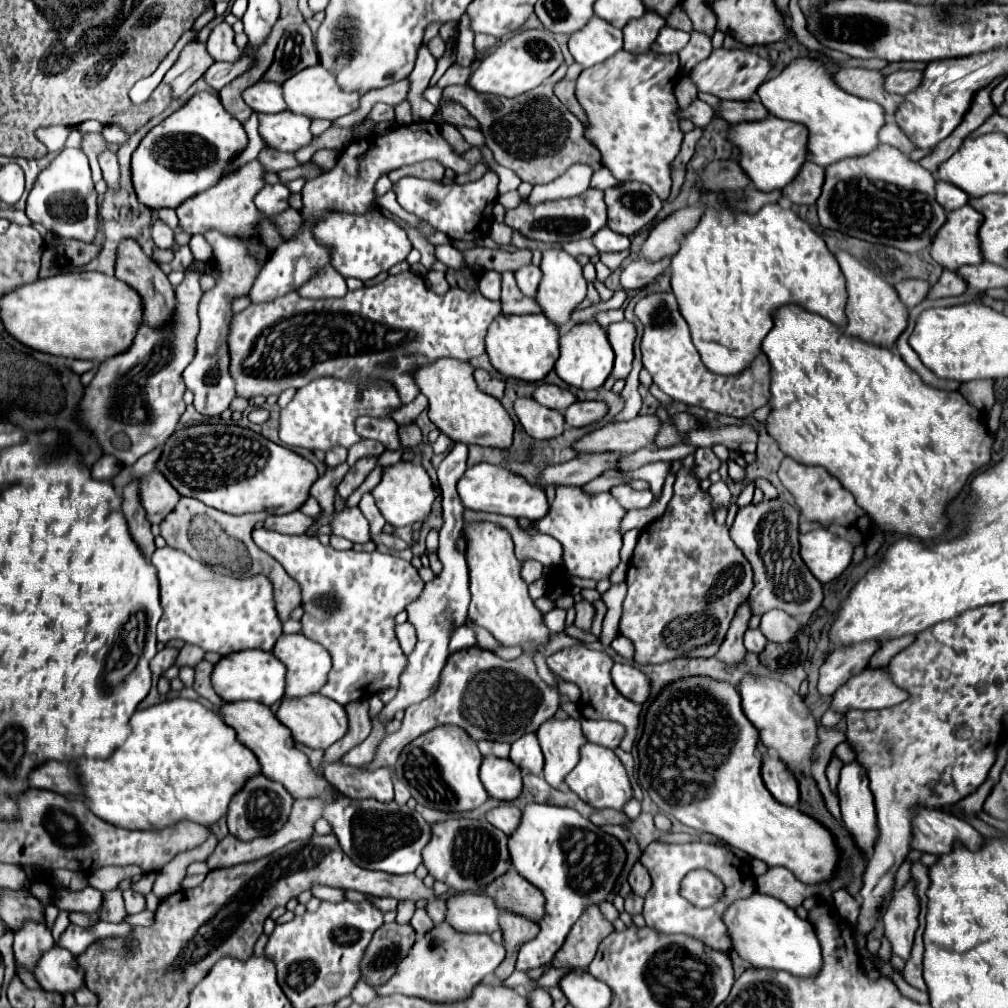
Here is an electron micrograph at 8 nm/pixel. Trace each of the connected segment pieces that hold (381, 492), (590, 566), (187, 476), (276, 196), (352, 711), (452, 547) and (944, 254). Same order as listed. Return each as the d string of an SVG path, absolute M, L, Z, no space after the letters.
M400 461L396 465L384 467L382 479L372 489L372 495L376 499L376 507L384 515L386 523L390 523L392 527L406 527L406 525L414 525L416 521L424 521L436 499L434 489L432 489L432 479L426 473L426 469L410 461Z
M560 485L556 489L556 499L550 513L540 521L518 519L518 527L526 531L528 527L536 527L538 533L552 535L562 543L562 565L548 573L548 591L552 589L566 589L572 577L580 579L610 579L612 571L620 563L620 547L622 547L622 533L620 523L624 519L624 507L612 497L612 493L586 493L582 487Z
M196 425L176 431L164 445L164 453L158 461L158 471L168 477L172 487L186 497L196 497L202 503L216 507L230 515L258 513L266 511L270 515L286 515L304 505L310 495L312 483L318 479L318 469L314 463L294 453L288 447L276 445L270 439L246 431L234 425Z
M276 183L276 185L264 185L258 195L256 195L256 207L266 213L268 217L284 211L288 207L288 187L282 185L282 183Z
M367 700L354 701L346 705L346 713L348 713L348 733L344 739L336 741L336 745L328 747L324 751L322 763L320 767L316 767L316 771L322 775L324 773L324 765L326 761L334 761L340 759L344 753L348 753L352 747L360 745L371 732L372 725L369 717L369 704Z
M456 443L454 449L444 457L444 461L438 467L438 483L442 489L442 507L444 507L444 527L440 529L440 547L438 557L442 561L442 571L424 585L424 591L418 599L414 599L408 607L408 621L414 625L418 643L414 653L408 655L408 669L400 677L400 689L396 697L384 705L380 713L380 721L386 725L394 719L396 711L404 711L412 703L420 703L432 695L432 689L438 687L440 671L448 659L448 641L454 629L466 623L468 603L470 603L470 591L468 591L468 567L464 553L456 547L456 541L460 539L460 531L464 529L464 503L460 501L460 495L456 491L456 483L462 479L466 471L466 457L468 447L464 443Z
M972 205L948 211L946 225L942 225L932 239L932 259L950 271L956 271L962 265L982 263L978 239L980 221L984 221L984 215L980 215Z

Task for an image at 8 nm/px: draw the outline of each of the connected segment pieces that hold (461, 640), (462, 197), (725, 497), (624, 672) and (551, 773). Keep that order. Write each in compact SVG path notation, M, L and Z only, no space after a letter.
M466 625L466 631L456 631L452 635L452 641L450 641L450 653L458 651L458 649L464 649L464 647L472 647L476 643L476 633Z
M488 171L480 181L463 185L440 183L432 179L400 179L394 183L394 193L400 203L400 207L408 213L418 215L420 219L426 219L436 231L446 233L452 241L474 241L476 237L488 235L488 229L494 221L492 209L498 197L498 175Z
M718 481L714 485L710 485L710 497L712 497L712 515L716 515L716 511L720 507L724 507L726 511L730 509L730 501L732 501L732 493L726 487L724 481Z
M616 663L612 667L612 681L616 689L634 703L646 703L650 699L650 679L634 665Z
M548 719L536 731L540 747L546 759L543 776L552 787L562 787L564 777L578 765L580 747L588 741L576 719Z

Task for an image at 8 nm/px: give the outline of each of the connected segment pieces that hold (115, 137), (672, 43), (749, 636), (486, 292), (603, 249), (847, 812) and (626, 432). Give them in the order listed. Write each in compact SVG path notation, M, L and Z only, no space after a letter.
M108 125L108 127L104 127L102 135L104 135L106 141L112 141L112 143L116 143L116 145L122 145L122 143L130 137L128 133L124 133L124 131L122 131L120 127L116 127L116 125Z
M664 27L660 31L660 35L656 37L656 41L652 43L652 51L660 51L660 53L678 53L680 49L686 47L690 35L686 31L680 29L672 29L672 27Z
M748 629L744 633L744 647L752 653L762 653L764 647L766 647L766 641L764 641L764 635L760 633L760 629Z
M484 271L480 275L478 287L480 293L488 299L500 299L500 283L502 283L502 275L498 271Z
M608 227L600 229L600 231L592 237L592 243L594 243L594 247L596 247L600 253L624 251L624 249L630 247L630 239L628 239L628 237L618 235L618 233L614 233L612 229L608 229Z
M846 763L840 771L838 797L842 807L842 817L856 845L862 851L872 851L876 839L876 807L870 791L870 781L866 769L858 763Z
M638 415L630 421L608 423L582 437L574 447L582 453L620 451L634 453L644 447L652 447L662 423L656 415Z

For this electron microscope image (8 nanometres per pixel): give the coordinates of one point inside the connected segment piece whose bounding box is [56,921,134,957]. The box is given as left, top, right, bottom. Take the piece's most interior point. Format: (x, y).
(75, 939)

